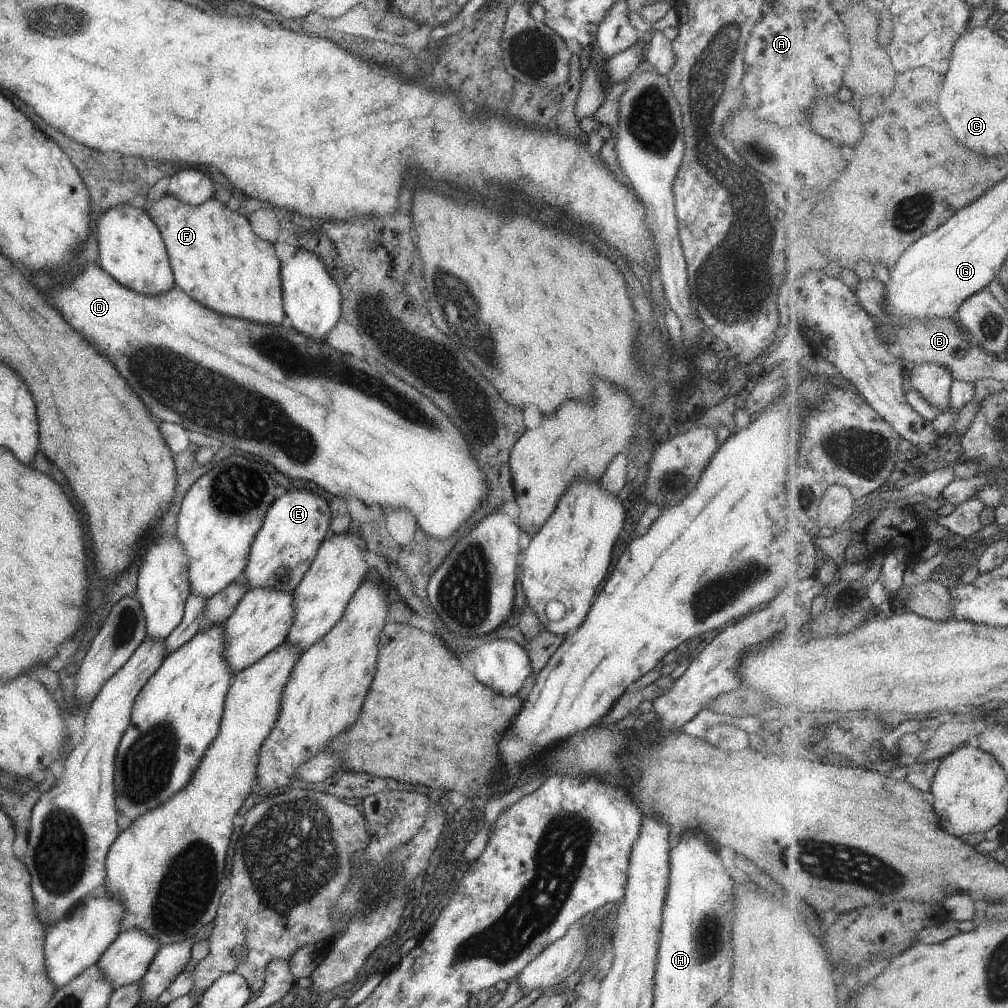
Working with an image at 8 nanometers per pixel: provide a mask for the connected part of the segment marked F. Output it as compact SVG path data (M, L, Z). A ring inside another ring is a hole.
M167 193L156 201L147 196L144 196L146 205L143 209L159 229L172 270L174 286L216 313L275 326L286 323L282 309L280 262L275 255L273 243L257 238L244 216L231 212L231 209L223 206L213 196L198 205L182 203Z

